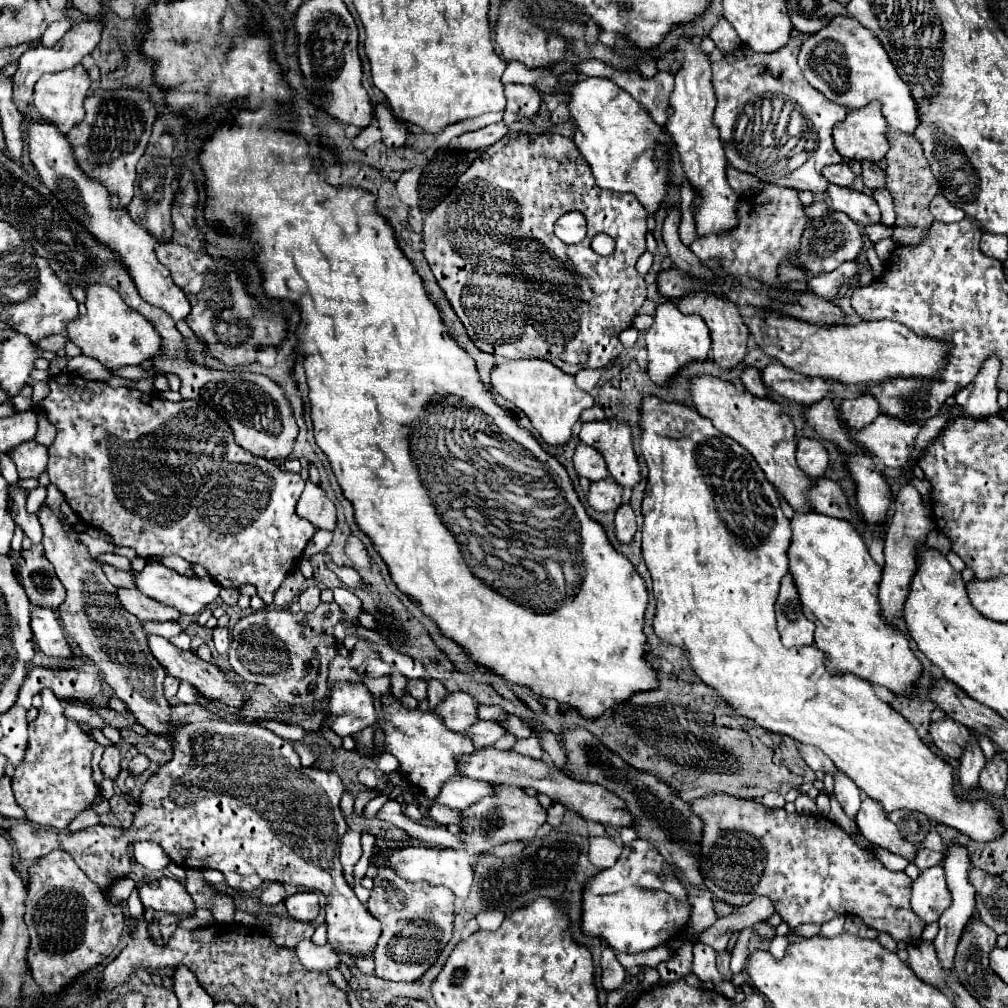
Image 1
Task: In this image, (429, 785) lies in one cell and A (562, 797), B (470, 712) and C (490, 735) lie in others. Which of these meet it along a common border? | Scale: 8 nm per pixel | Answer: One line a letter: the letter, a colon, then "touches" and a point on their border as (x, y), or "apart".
A: touches (463, 756)
B: touches (446, 724)
C: touches (471, 739)

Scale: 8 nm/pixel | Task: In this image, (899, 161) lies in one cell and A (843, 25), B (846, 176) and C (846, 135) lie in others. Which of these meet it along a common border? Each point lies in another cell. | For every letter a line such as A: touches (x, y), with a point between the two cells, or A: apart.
A: touches (900, 130)
B: apart
C: touches (887, 141)

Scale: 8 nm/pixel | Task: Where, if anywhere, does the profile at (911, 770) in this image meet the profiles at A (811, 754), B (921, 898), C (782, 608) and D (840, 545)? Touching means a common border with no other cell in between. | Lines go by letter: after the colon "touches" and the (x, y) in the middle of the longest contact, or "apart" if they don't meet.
A: touches (822, 752)
B: apart
C: touches (776, 621)
D: touches (839, 672)

